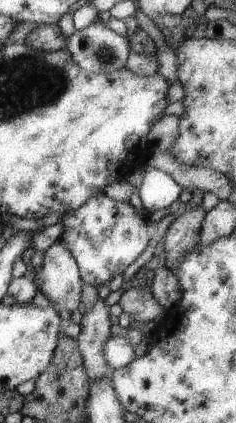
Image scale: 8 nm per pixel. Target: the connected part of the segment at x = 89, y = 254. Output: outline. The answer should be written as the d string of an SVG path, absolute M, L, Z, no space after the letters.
M104 194L94 195L80 208L64 214L60 242L74 257L83 282L99 288L109 285L116 274L123 274L144 252L151 235L147 219L148 214L140 214L129 201L117 201Z

